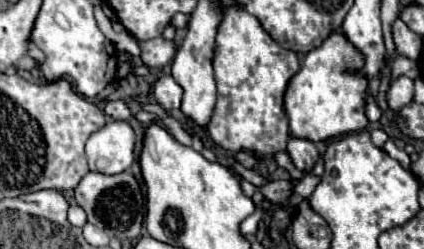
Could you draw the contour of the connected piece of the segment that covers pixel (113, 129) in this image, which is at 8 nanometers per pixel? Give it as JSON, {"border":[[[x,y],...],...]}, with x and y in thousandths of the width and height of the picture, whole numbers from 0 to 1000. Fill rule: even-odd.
{"border":[[[281,482],[248,498],[233,530],[215,538],[200,578],[210,683],[233,699],[285,699],[318,651],[318,530]]]}

